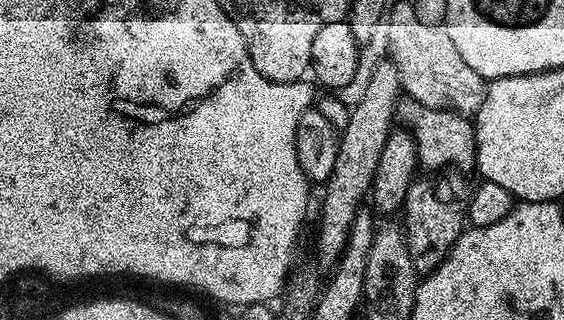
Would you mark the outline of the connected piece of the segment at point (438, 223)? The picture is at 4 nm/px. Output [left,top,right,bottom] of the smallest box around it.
[401,168,473,275]

